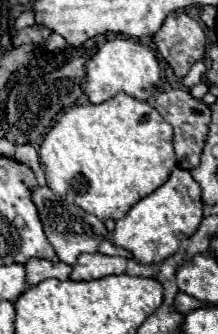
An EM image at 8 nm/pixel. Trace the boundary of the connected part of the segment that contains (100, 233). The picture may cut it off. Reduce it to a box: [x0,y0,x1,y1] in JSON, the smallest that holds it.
[32,186,106,264]

